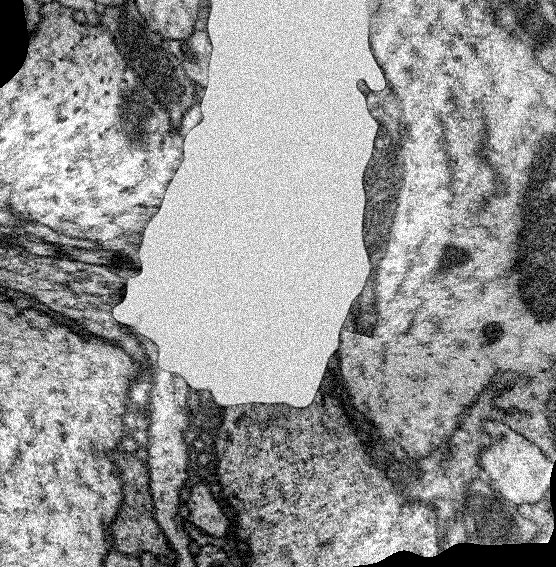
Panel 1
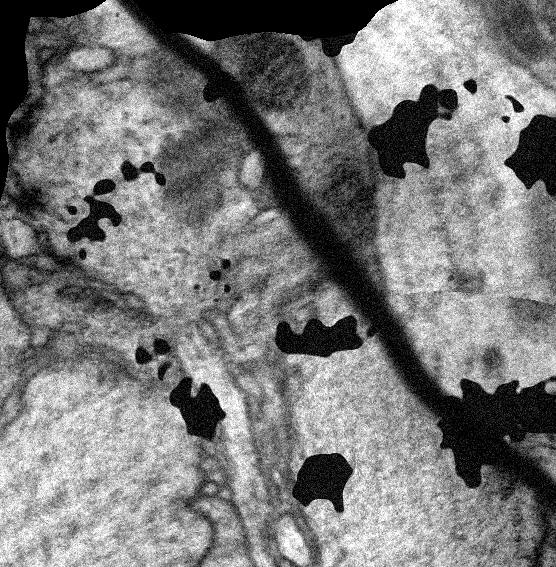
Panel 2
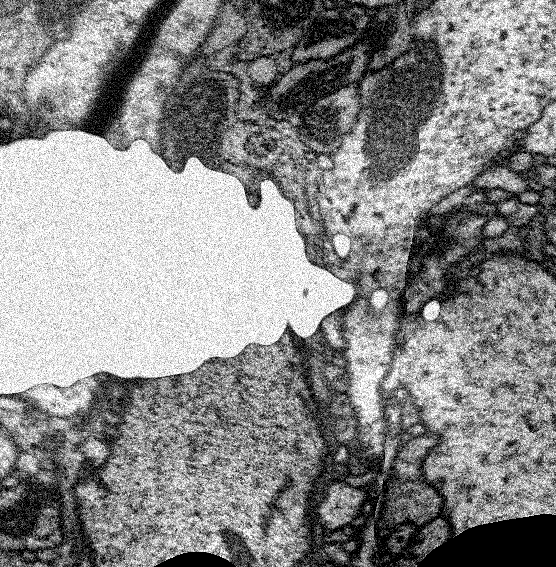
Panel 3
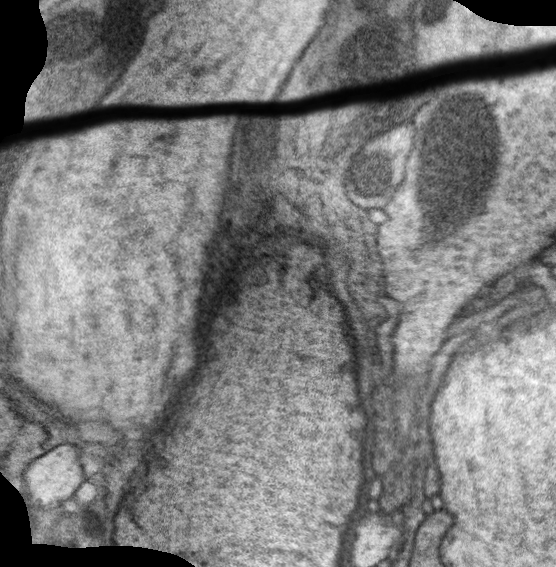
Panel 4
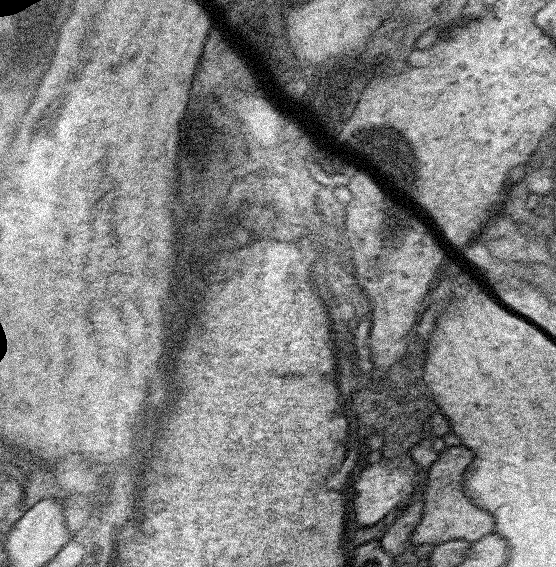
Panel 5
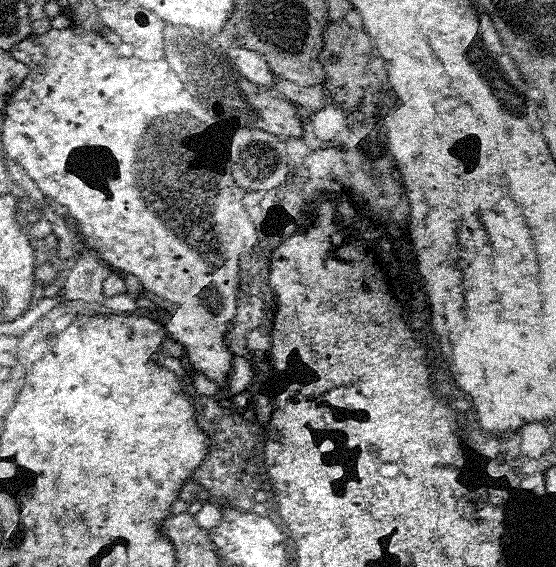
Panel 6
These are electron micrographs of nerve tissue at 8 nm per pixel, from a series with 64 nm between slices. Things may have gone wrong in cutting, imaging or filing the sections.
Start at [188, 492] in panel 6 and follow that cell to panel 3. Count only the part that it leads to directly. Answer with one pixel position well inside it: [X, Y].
[410, 412]

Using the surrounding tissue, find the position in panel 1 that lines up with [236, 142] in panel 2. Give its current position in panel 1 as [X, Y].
[174, 96]

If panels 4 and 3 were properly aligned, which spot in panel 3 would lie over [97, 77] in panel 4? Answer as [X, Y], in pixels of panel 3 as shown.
[39, 28]

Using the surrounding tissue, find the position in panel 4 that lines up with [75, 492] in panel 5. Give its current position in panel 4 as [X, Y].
[94, 440]

